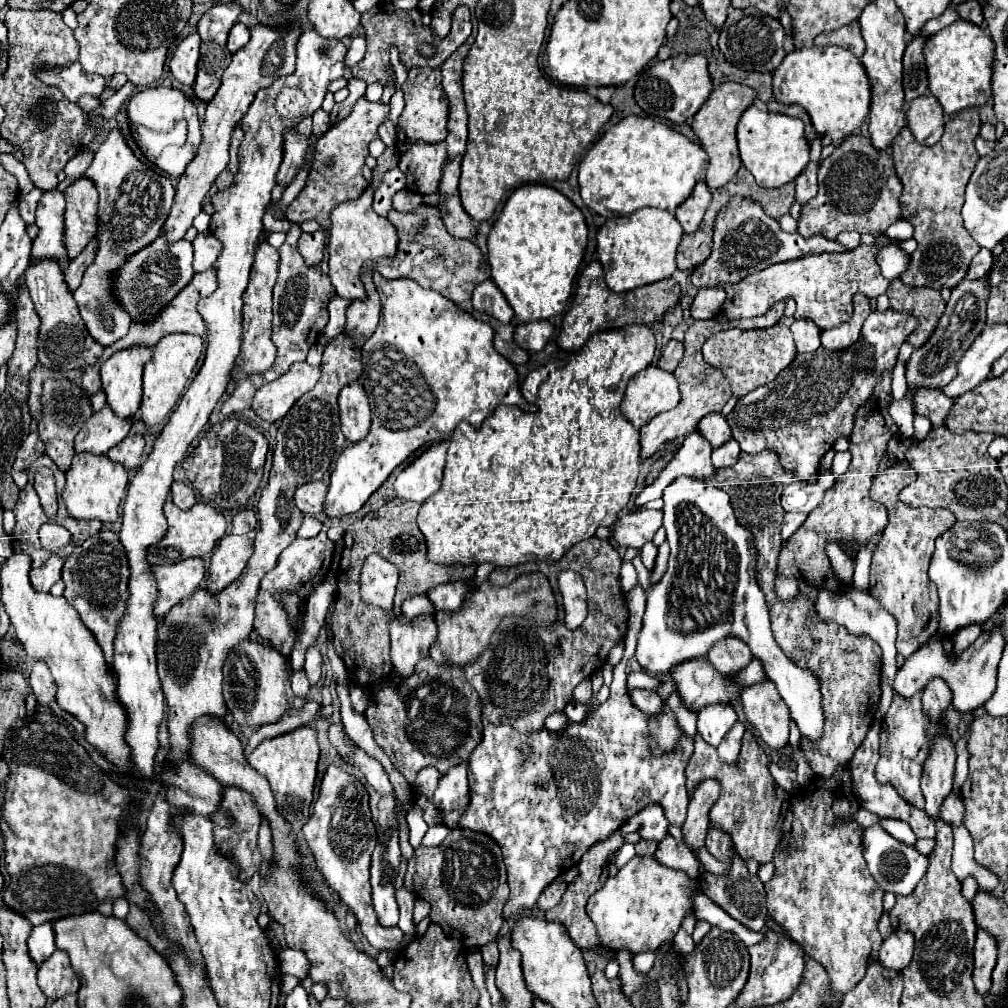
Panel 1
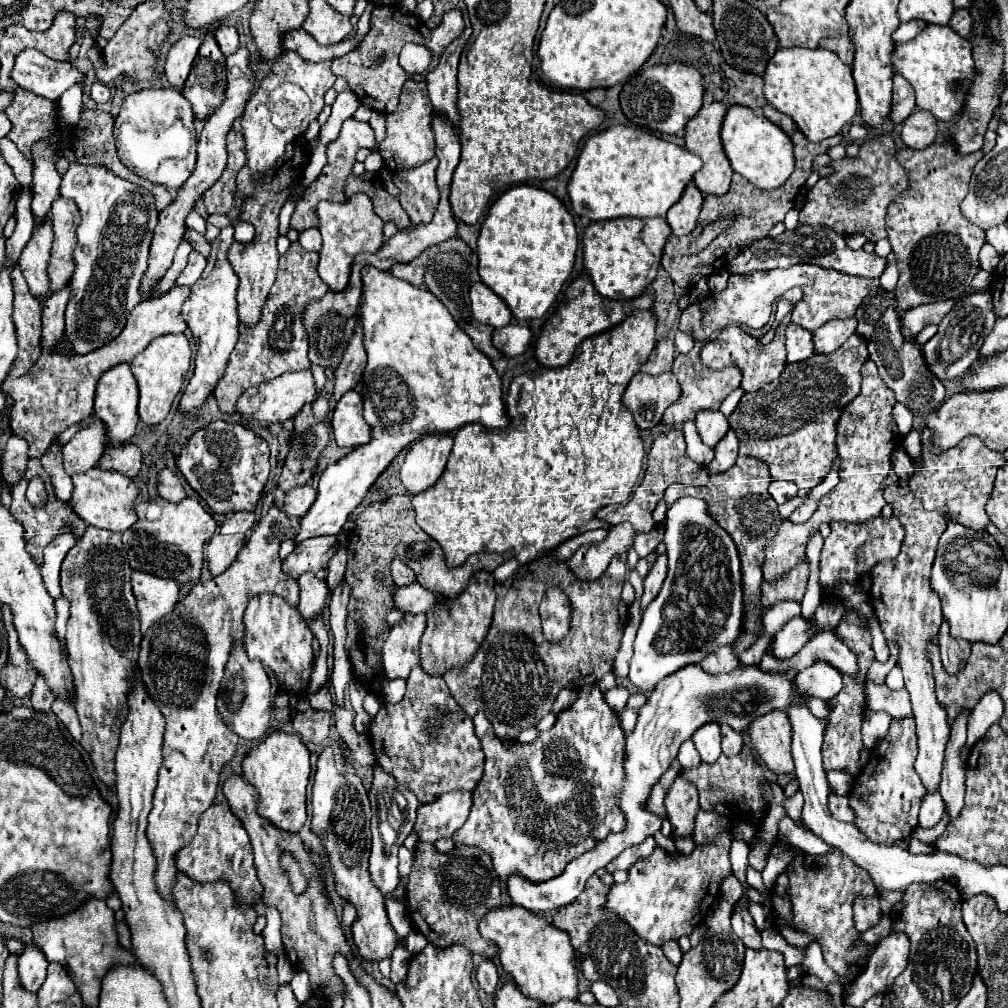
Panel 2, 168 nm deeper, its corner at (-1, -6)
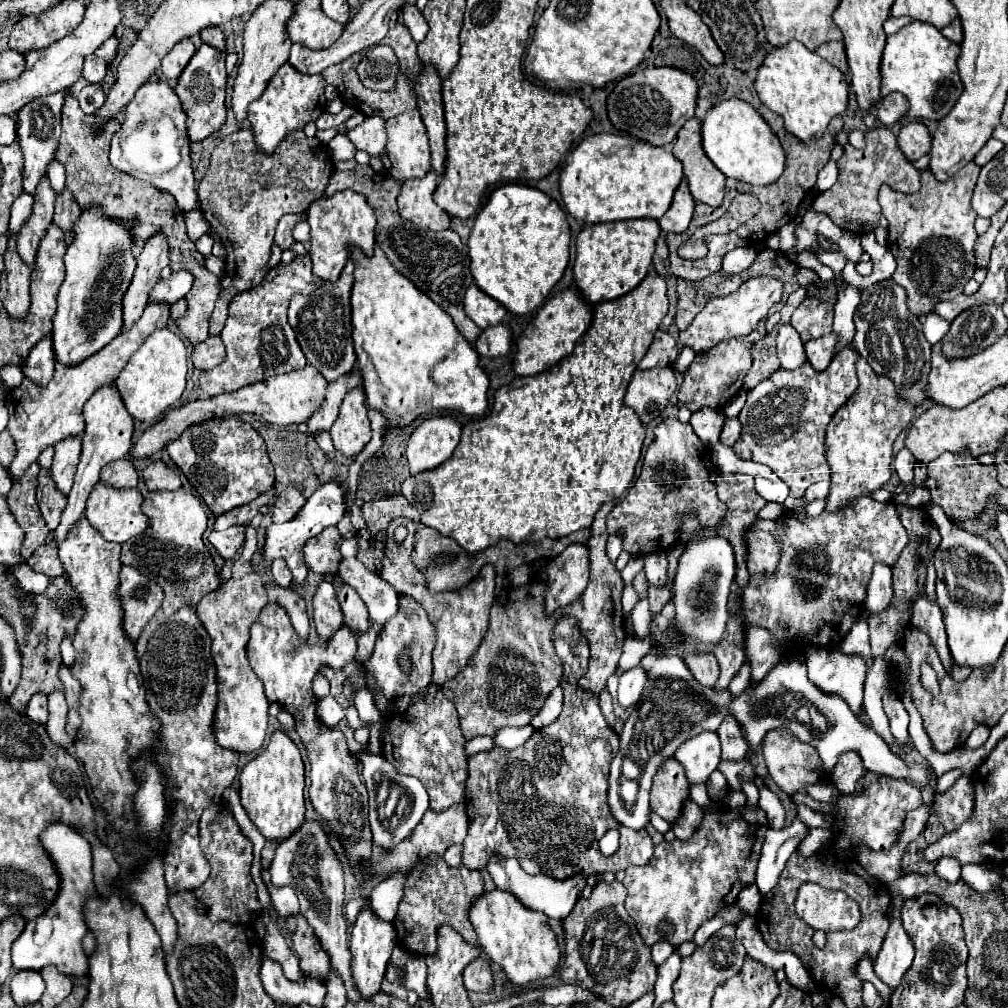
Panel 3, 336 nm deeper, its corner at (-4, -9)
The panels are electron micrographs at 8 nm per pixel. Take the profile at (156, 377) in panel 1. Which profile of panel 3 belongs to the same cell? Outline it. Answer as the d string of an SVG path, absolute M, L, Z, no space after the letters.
M160 328L152 332L144 344L132 354L120 376L114 380L120 396L124 398L124 406L132 418L140 422L156 422L162 418L166 408L180 400L186 388L186 346L180 336L170 332L168 328Z

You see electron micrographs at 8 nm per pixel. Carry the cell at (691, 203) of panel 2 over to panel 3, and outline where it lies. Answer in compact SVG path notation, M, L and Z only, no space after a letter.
M682 180L680 188L676 188L676 196L672 198L672 204L668 212L658 220L658 226L662 232L684 232L692 220L696 202L690 196L688 182Z

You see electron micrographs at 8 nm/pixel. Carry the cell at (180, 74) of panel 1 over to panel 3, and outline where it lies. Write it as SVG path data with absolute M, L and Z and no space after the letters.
M190 38L180 40L162 60L162 72L166 78L176 80L176 76L182 74L182 70L186 68L186 64L190 62L190 56L196 52L194 44Z

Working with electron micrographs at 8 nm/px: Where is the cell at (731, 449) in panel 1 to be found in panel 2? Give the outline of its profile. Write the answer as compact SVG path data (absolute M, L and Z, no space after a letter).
M729 431L715 447L715 459L707 465L707 471L711 475L725 473L725 469L731 469L737 461L737 451L739 451L739 441L733 431Z

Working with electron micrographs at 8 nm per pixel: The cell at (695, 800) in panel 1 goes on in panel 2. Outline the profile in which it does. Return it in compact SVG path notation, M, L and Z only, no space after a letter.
M677 777L665 797L665 807L673 827L673 837L691 837L695 817L699 813L699 791L693 783Z

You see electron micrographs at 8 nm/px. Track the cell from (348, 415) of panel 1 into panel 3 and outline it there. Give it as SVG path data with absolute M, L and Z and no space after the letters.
M354 388L344 396L340 404L340 414L330 428L330 436L336 450L340 450L348 458L360 454L372 438L370 420L366 412L368 408L366 408L364 390Z

